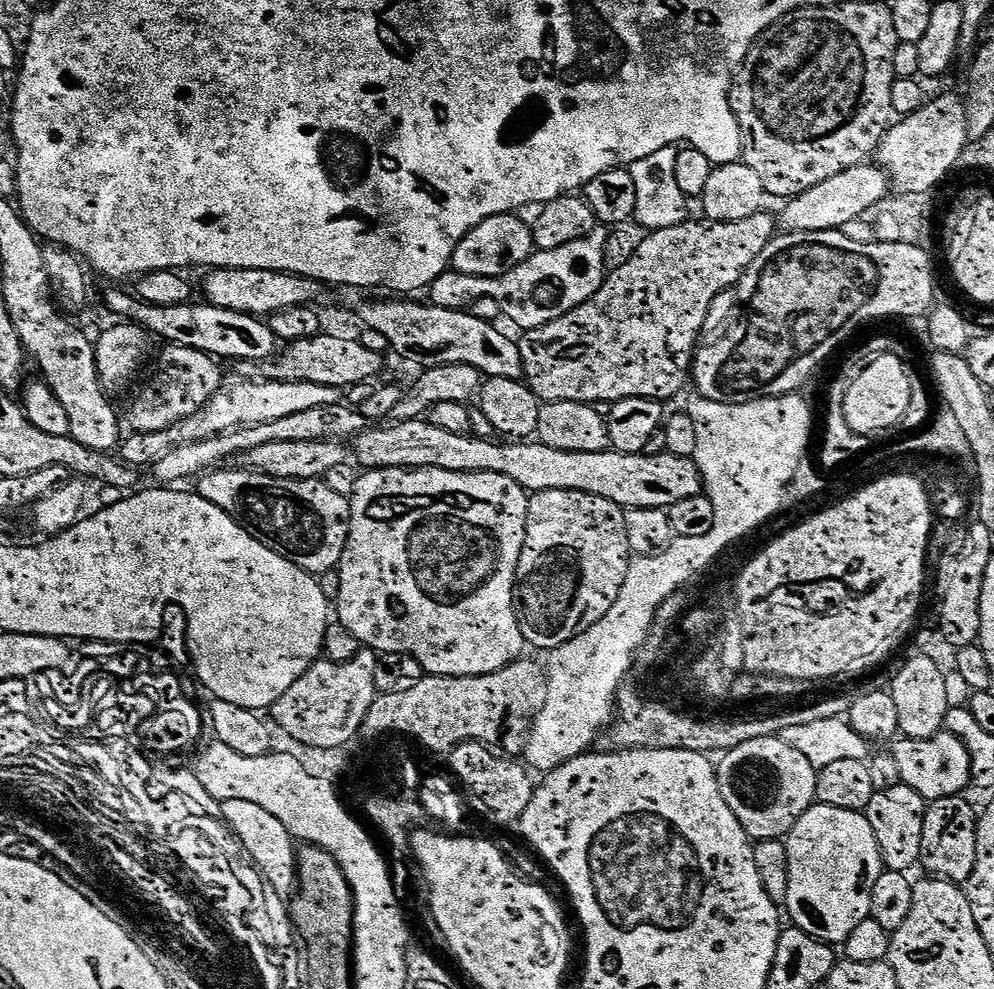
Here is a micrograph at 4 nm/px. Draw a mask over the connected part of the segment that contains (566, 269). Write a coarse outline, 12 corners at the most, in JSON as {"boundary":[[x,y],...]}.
{"boundary":[[607,227],[533,251],[501,276],[449,270],[431,303],[494,298],[505,321],[541,328],[598,294]]}

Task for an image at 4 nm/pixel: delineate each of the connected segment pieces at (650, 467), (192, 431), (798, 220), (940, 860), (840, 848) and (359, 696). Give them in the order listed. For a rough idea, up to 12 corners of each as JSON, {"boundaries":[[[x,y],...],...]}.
{"boundaries":[[[421,418],[355,437],[361,469],[493,472],[622,509],[701,495],[692,458],[451,433]],[[226,382],[194,414],[131,433],[119,457],[151,467],[177,446],[343,401],[341,388]],[[863,163],[791,197],[785,231],[843,229],[890,192]],[[967,795],[928,804],[919,867],[967,885],[978,858]],[[815,803],[786,843],[787,919],[843,945],[886,870],[863,812]],[[372,649],[322,658],[272,704],[308,746],[348,746],[378,695]]]}

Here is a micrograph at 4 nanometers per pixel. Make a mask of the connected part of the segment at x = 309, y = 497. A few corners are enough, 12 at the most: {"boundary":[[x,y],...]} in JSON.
{"boundary":[[209,471],[197,496],[312,576],[339,565],[349,497],[323,479]]}

